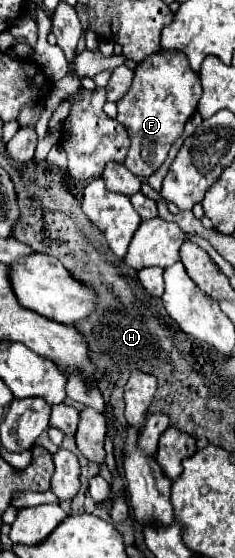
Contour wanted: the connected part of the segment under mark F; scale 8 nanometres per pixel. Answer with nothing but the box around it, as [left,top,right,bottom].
[117,50,201,178]

